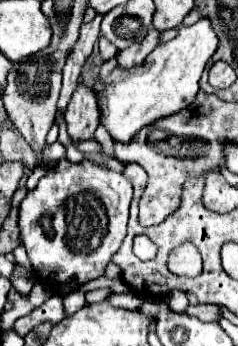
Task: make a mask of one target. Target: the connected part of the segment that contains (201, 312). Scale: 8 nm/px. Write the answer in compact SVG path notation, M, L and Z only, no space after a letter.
M188 304L184 312L190 316L196 316L200 320L212 320L212 322L220 320L220 310L214 304Z

